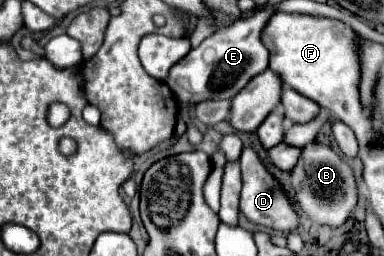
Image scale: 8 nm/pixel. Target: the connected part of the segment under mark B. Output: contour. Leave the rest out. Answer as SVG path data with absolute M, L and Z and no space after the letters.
M318 142L302 148L302 158L292 170L290 196L294 198L296 206L304 216L308 216L316 224L328 224L328 226L344 224L358 202L356 180L350 166L336 152Z

